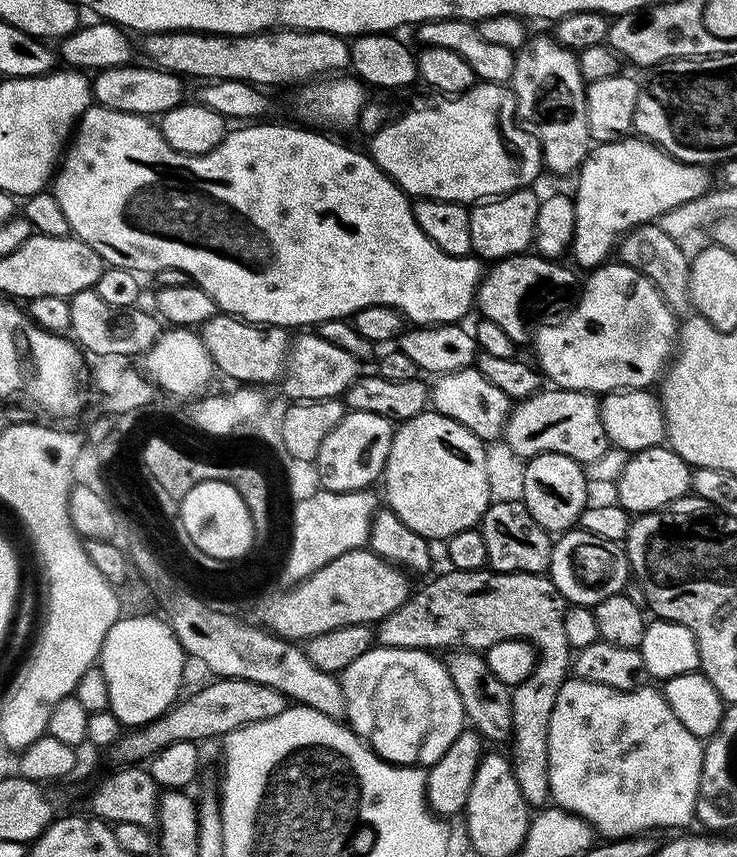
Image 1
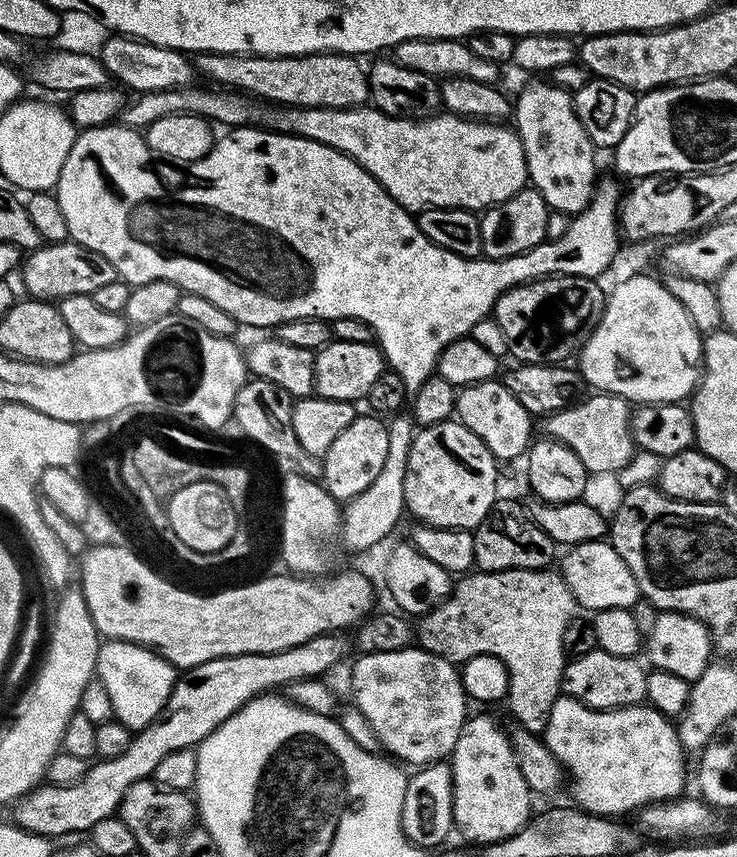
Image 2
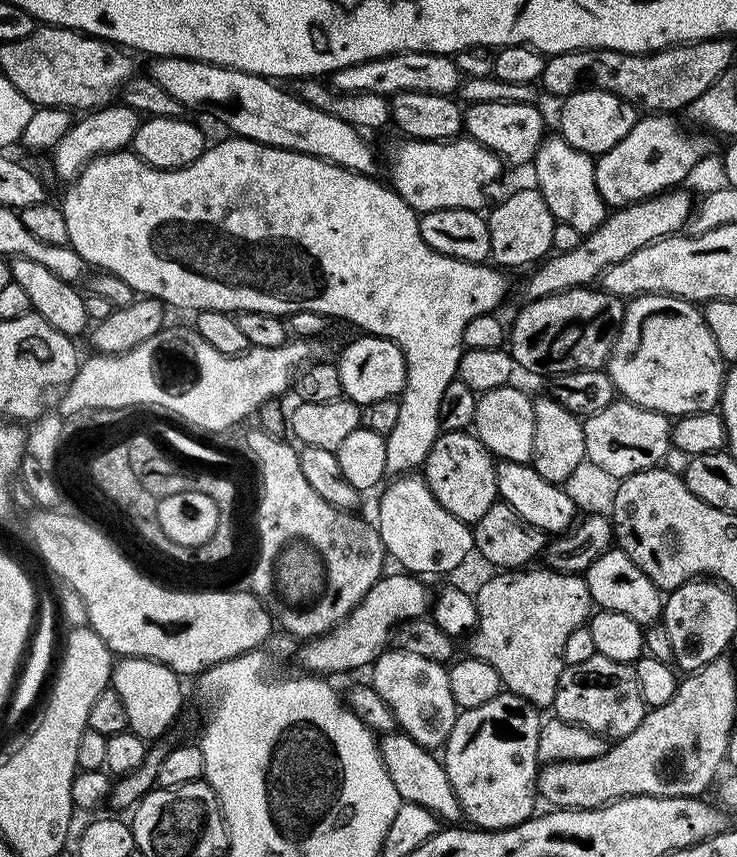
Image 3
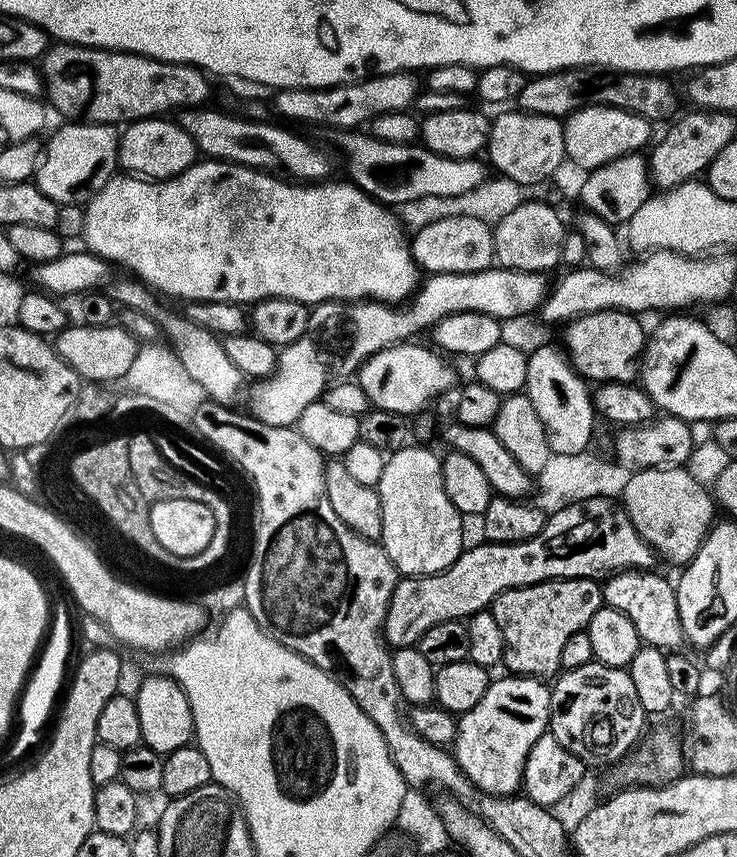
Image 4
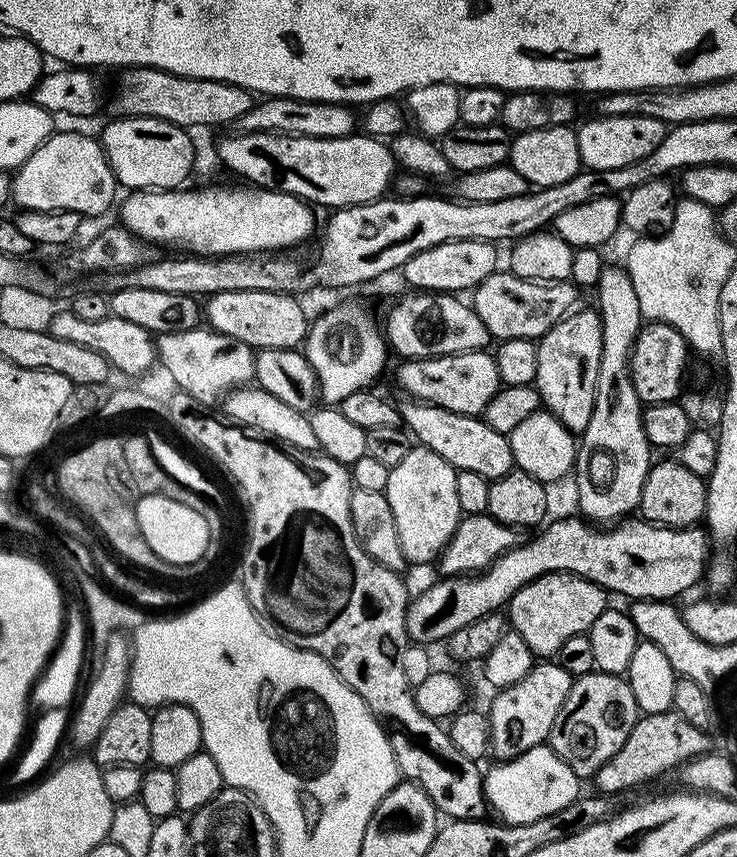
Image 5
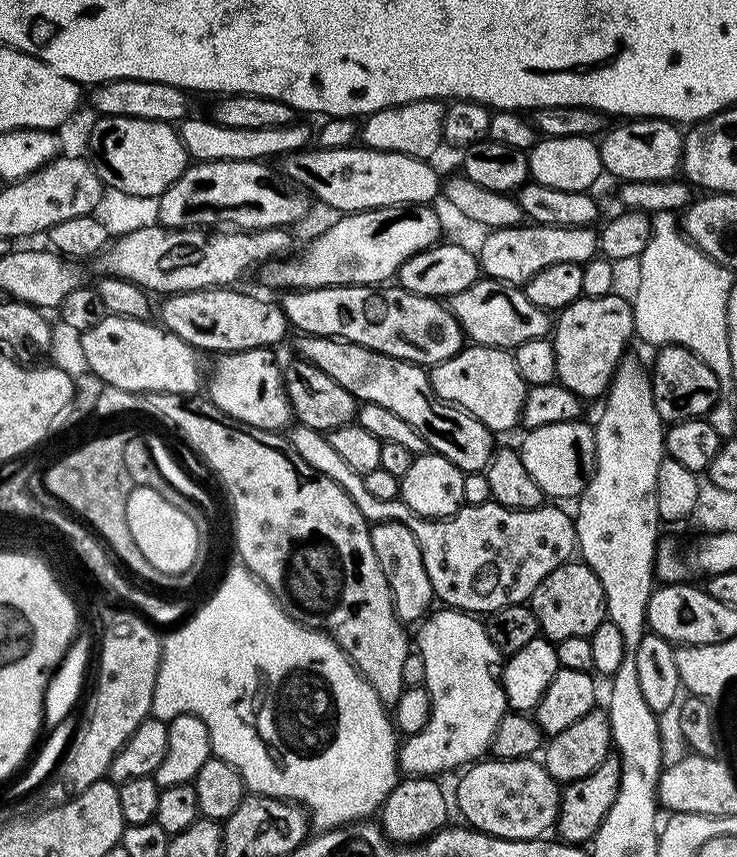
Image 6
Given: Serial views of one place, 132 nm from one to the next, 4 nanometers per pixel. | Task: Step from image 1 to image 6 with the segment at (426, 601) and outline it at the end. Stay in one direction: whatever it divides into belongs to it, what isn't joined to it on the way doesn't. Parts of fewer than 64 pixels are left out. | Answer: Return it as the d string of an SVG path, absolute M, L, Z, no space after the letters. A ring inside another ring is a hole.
M569 562L546 574L546 578L538 582L538 590L534 590L530 607L538 618L541 633L553 642L579 636L591 638L594 630L605 623L608 615L602 582L598 574L594 574L594 570L590 570L590 566L583 562Z

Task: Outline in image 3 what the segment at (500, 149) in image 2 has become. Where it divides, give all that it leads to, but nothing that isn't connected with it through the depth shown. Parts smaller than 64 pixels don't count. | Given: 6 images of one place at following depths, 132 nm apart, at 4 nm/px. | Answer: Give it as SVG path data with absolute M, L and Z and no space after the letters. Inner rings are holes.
M113 102L106 104L102 108L88 110L84 116L77 119L62 134L62 138L56 143L55 148L51 149L52 168L56 171L56 176L63 182L71 182L80 175L80 171L85 168L94 158L105 156L111 152L123 152L131 145L134 134L140 129L141 117L137 112L128 108L123 102ZM408 138L403 142L405 144L398 145L396 153L392 156L392 180L390 179L390 184L413 210L423 214L439 208L483 209L484 188L490 187L500 176L502 161L499 156L471 138L453 138L443 142Z

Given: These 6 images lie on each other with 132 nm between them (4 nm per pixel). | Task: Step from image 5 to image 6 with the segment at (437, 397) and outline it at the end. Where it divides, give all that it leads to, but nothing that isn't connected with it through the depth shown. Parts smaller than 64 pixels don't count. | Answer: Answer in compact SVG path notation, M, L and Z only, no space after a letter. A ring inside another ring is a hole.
M472 344L460 349L454 358L431 365L428 377L432 393L439 400L455 404L468 412L478 422L485 424L493 434L508 432L520 424L520 415L529 385L518 374L515 355L506 348L487 348L484 344Z

